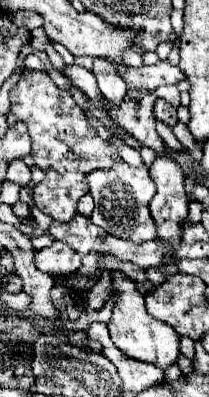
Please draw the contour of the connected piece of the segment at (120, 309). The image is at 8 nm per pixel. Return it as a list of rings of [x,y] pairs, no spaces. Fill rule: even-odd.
[[[112,271],[110,273],[112,285],[110,285],[110,297],[118,295],[118,299],[114,301],[114,309],[112,309],[112,317],[108,321],[108,331],[110,331],[110,339],[112,343],[128,357],[138,359],[138,361],[146,361],[146,363],[154,363],[162,369],[170,367],[176,363],[180,351],[178,351],[178,343],[180,337],[174,329],[170,329],[170,325],[154,319],[152,315],[148,315],[146,307],[144,307],[144,297],[138,293],[136,283],[126,277],[122,271]]]

